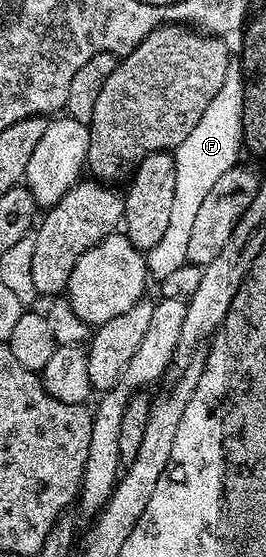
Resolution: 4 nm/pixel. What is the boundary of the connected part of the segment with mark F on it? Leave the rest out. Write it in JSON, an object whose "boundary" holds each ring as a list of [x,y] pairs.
{"boundary":[[[231,63],[228,67],[228,75],[224,75],[224,87],[212,95],[208,107],[204,110],[204,115],[200,115],[200,123],[196,123],[195,129],[180,143],[180,147],[173,150],[174,162],[176,163],[176,195],[172,199],[172,215],[168,222],[168,228],[160,238],[160,243],[156,247],[145,250],[146,272],[155,282],[168,279],[179,267],[184,267],[188,263],[188,242],[192,231],[193,223],[196,219],[198,208],[204,203],[204,198],[208,191],[212,191],[212,186],[219,181],[233,165],[239,164],[238,152],[243,152],[244,142],[242,139],[242,116],[244,115],[244,83],[242,82],[242,71],[237,64]]]}

